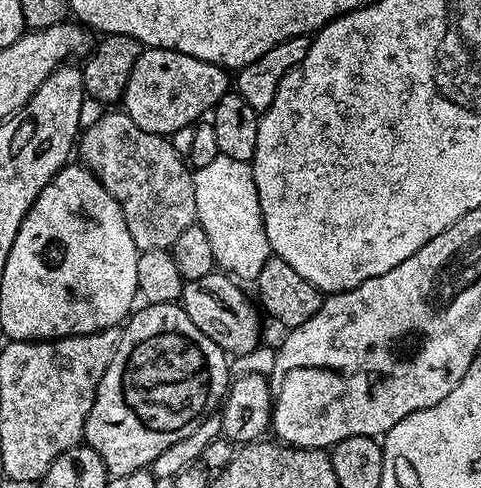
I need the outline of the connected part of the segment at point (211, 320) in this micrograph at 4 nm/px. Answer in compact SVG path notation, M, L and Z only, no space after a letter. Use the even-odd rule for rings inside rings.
M213 272L209 276L201 276L201 280L184 282L181 297L183 311L217 344L228 356L234 354L251 354L259 346L259 318L260 311L256 303L247 299L247 294L242 290L236 279L222 273Z

